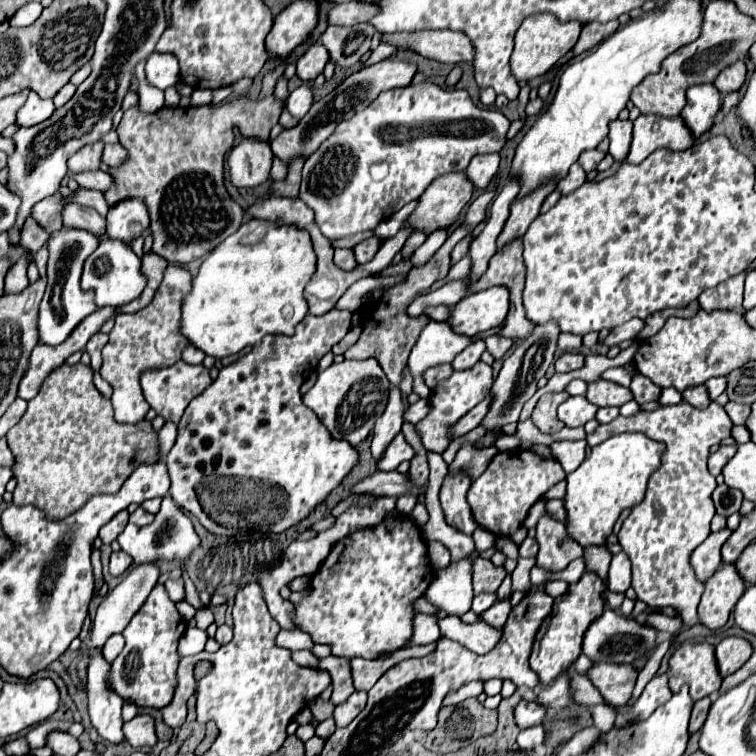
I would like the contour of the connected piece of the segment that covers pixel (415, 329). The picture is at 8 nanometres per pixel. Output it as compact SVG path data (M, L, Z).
M491 191L481 193L481 195L469 205L469 211L467 211L467 215L465 215L463 225L459 225L459 227L447 237L447 241L445 241L443 247L435 253L435 257L433 257L425 267L411 269L411 271L407 273L407 281L405 281L405 283L395 285L395 287L389 287L389 289L385 291L385 295L381 297L381 301L377 303L377 307L371 311L369 317L373 317L373 319L365 323L359 341L357 341L353 347L349 347L349 349L345 351L345 359L369 359L369 357L373 357L373 359L379 361L381 369L385 371L387 379L389 379L393 385L399 385L399 383L401 383L401 371L403 371L403 367L407 365L409 351L411 351L411 347L415 345L415 341L417 341L421 329L427 325L427 317L409 317L409 315L407 315L407 305L409 305L423 289L429 289L433 283L441 281L441 279L447 275L447 271L449 271L449 255L451 255L453 247L455 247L463 237L467 237L467 235L475 229L475 225L479 225L479 223L485 219L487 205L491 203L493 197L495 197L495 193L491 193Z

